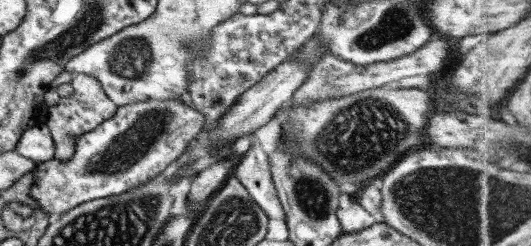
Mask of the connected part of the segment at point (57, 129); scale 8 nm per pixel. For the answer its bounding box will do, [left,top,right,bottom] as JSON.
[43,73,118,162]

